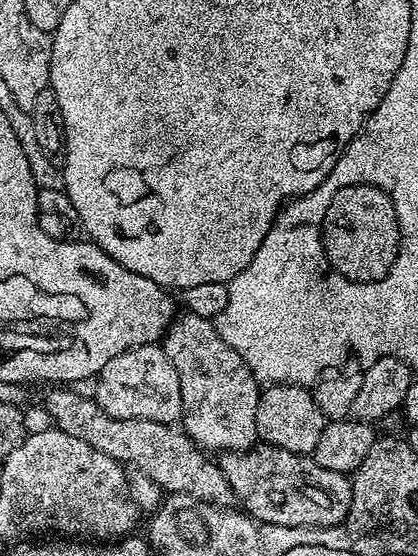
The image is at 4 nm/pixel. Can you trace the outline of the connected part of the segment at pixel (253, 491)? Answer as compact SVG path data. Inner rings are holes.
M260 443L246 452L228 452L217 460L238 507L263 526L333 528L342 525L351 505L351 482L344 473L325 470L310 455L298 456Z

